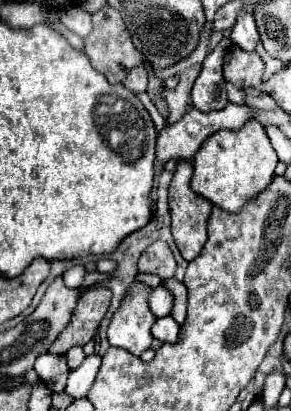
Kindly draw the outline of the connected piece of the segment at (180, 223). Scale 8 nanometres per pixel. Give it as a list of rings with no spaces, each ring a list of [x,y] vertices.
[[[178,160],[176,166],[176,174],[174,180],[170,184],[170,214],[172,214],[172,236],[178,244],[180,254],[184,256],[184,260],[194,260],[202,246],[206,244],[206,224],[212,212],[212,202],[208,202],[206,198],[202,198],[200,194],[196,194],[190,188],[190,180],[192,180],[192,164],[188,160]]]

